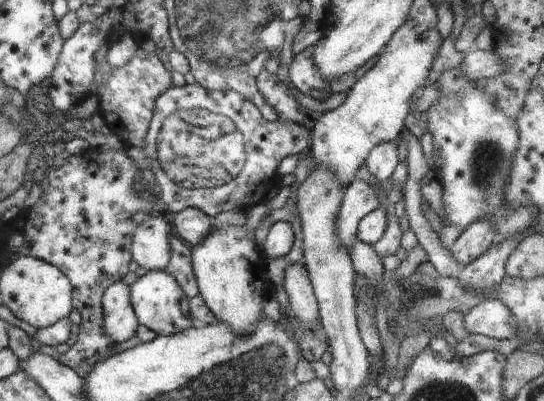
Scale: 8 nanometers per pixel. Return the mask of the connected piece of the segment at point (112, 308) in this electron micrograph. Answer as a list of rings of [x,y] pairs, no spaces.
[[[120,281],[108,289],[104,296],[104,313],[107,314],[108,335],[116,343],[124,343],[138,335],[141,321],[132,301],[131,285]]]

